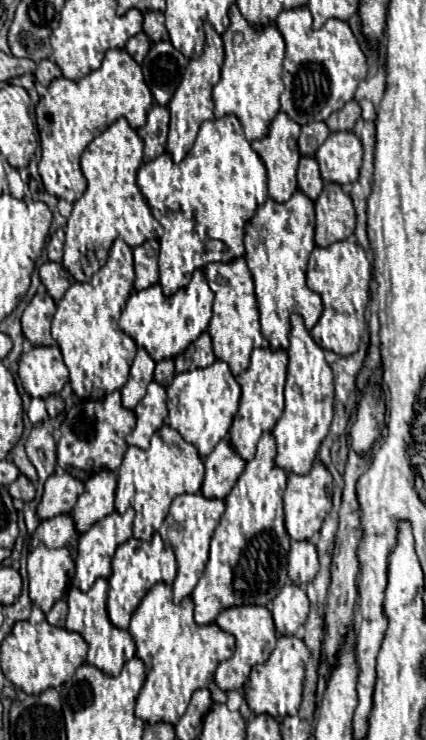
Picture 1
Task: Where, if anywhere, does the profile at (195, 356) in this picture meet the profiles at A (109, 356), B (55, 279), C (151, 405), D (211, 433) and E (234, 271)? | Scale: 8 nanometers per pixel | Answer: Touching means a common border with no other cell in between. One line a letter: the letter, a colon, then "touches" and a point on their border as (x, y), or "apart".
A: apart
B: apart
C: apart
D: touches (196, 367)
E: touches (211, 344)

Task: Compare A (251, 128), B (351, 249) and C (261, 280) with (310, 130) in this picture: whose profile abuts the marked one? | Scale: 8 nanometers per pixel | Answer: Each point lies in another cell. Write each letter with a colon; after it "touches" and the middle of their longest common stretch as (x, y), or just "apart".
A: apart
B: apart
C: apart

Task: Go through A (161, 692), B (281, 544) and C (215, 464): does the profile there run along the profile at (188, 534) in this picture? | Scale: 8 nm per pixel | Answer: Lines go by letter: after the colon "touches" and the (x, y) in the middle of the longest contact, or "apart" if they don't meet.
A: touches (172, 596)
B: touches (209, 546)
C: touches (211, 497)

